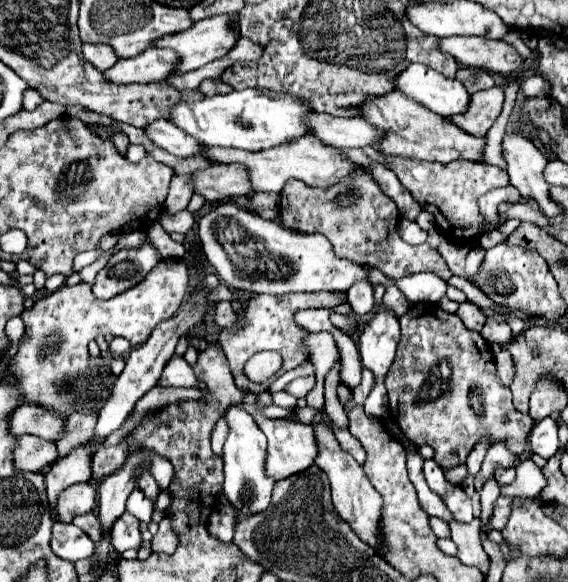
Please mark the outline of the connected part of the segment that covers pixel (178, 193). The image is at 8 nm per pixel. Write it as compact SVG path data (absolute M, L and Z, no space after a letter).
M173 176L171 188L169 188L169 194L167 194L167 200L165 200L165 210L169 214L181 212L189 204L189 200L193 196L193 190L187 184L187 180L189 180L189 176Z

